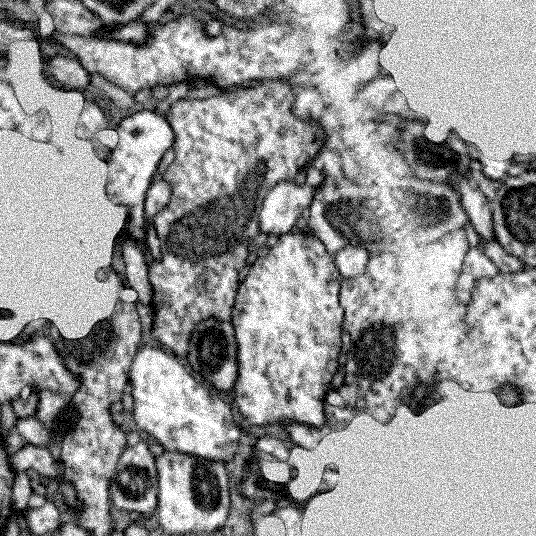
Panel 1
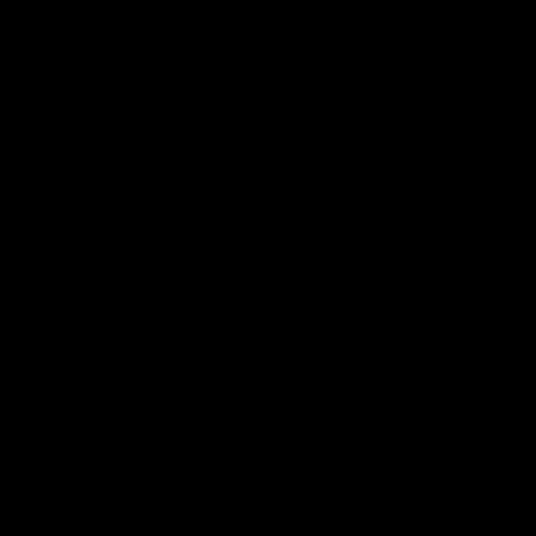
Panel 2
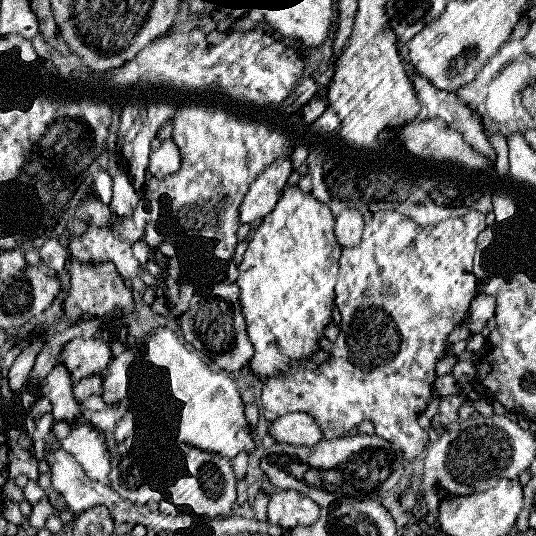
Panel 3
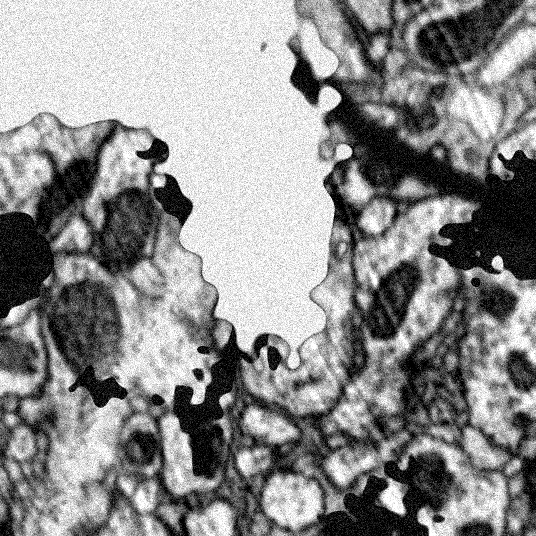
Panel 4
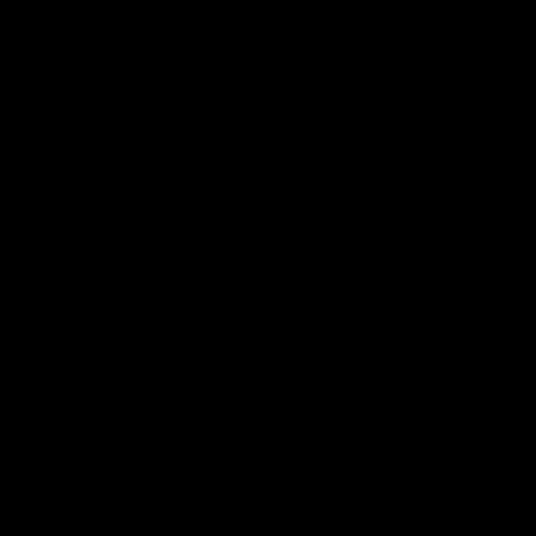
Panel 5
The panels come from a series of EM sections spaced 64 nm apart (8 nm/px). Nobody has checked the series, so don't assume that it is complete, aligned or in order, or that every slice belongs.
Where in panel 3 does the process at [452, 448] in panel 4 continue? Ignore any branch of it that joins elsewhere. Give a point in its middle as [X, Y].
[479, 522]

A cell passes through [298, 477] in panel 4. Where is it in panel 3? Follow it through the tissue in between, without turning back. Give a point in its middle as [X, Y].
[290, 510]

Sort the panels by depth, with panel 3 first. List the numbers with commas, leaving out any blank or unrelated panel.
3, 1, 4

